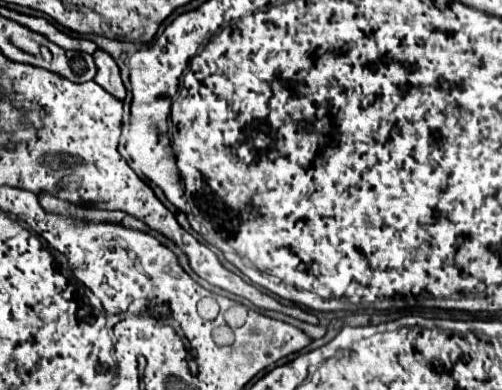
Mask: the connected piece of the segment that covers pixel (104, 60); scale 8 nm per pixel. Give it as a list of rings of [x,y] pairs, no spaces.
[[[97,50],[93,54],[93,58],[95,58],[95,64],[97,64],[97,74],[95,74],[93,80],[103,90],[107,90],[111,96],[115,96],[117,100],[125,100],[125,86],[123,86],[119,66],[115,64],[115,60],[103,50]]]

